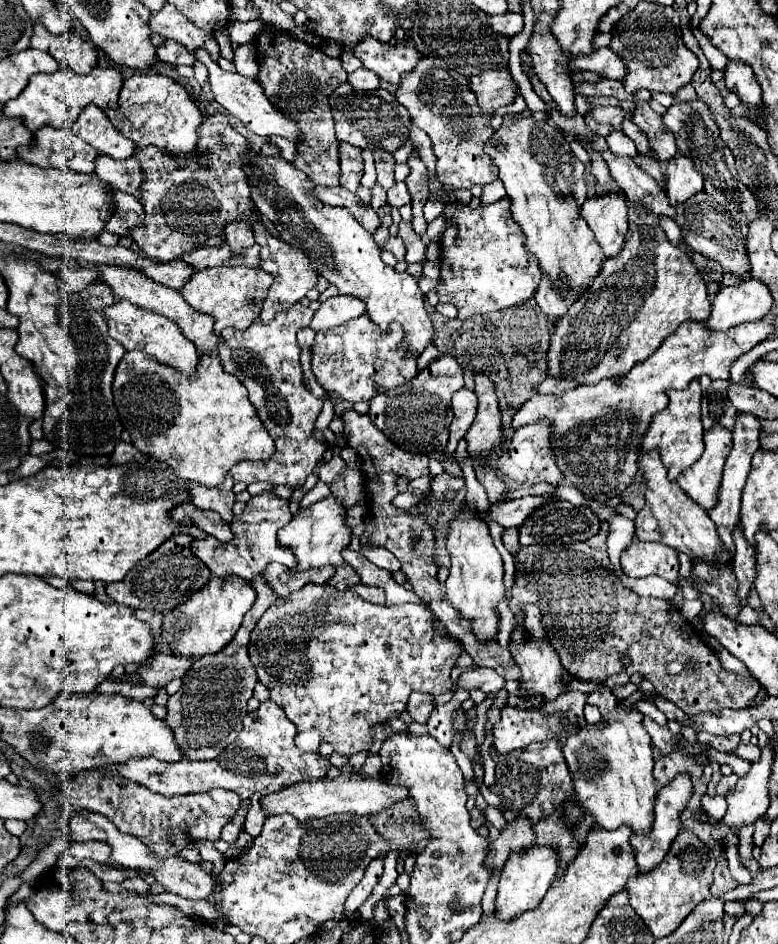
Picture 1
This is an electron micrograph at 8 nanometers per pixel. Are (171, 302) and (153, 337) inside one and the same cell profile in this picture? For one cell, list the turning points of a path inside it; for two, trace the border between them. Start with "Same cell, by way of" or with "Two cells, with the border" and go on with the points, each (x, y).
Two cells, with the border (128, 301), (134, 303), (137, 307), (142, 307), (147, 311), (168, 317), (194, 345)

